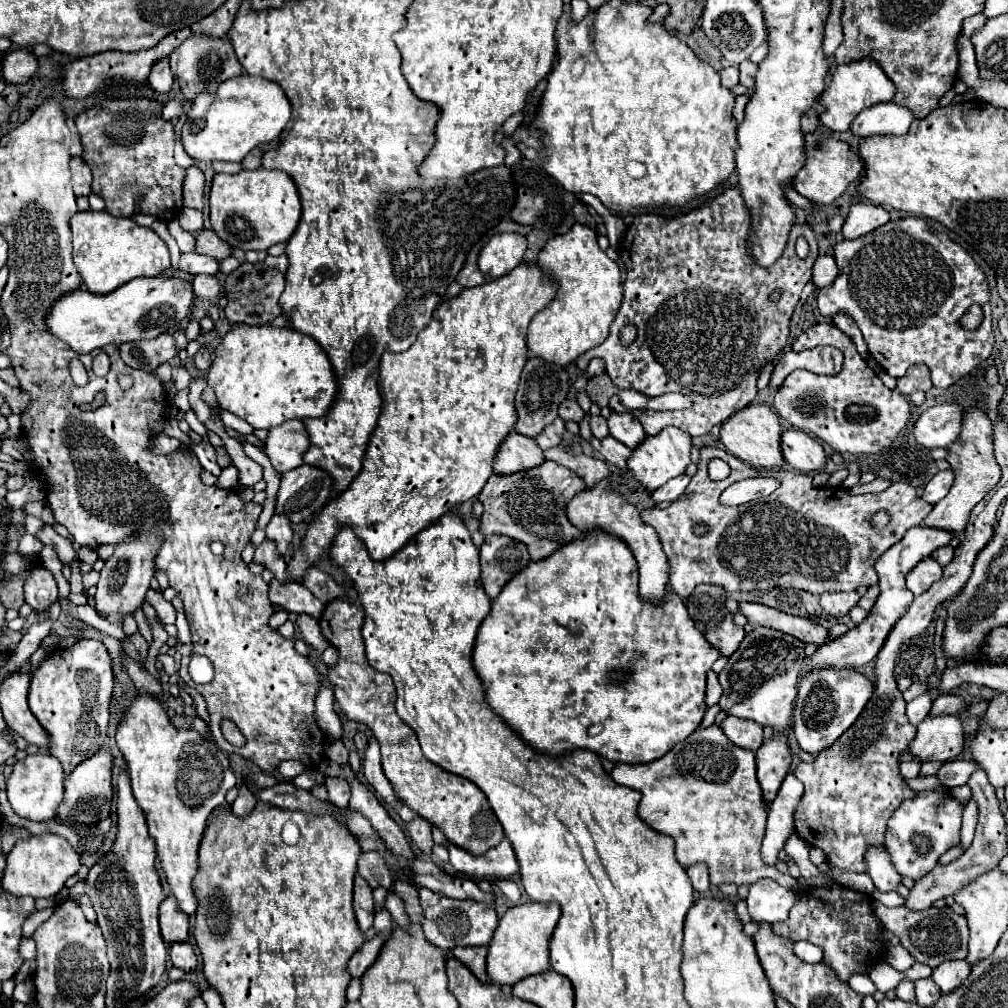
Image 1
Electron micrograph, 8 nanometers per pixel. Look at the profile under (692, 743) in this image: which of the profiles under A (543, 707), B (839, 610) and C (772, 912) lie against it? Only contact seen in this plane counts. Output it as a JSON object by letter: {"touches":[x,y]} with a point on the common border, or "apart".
{"A":{"touches":[662,755]},"B":"apart","C":{"touches":[775,881]}}

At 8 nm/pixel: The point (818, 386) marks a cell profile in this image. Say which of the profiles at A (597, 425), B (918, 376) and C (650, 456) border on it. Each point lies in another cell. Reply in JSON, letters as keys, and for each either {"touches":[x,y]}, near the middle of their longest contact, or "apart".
{"A":"apart","B":{"touches":[901,392]},"C":"apart"}

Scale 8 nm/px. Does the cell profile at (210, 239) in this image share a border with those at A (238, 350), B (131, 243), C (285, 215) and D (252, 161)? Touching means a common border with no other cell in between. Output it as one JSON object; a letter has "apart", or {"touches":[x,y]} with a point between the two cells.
{"A":"apart","B":"apart","C":{"touches":[221,238]},"D":"apart"}

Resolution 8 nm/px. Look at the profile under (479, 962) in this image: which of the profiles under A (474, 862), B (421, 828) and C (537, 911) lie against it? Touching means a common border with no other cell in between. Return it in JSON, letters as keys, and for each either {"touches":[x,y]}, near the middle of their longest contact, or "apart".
{"A":"apart","B":"apart","C":{"touches":[485,966]}}

